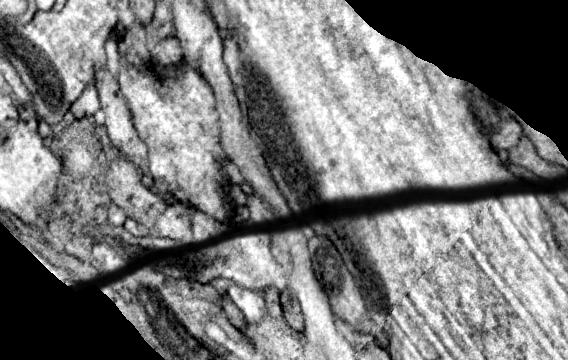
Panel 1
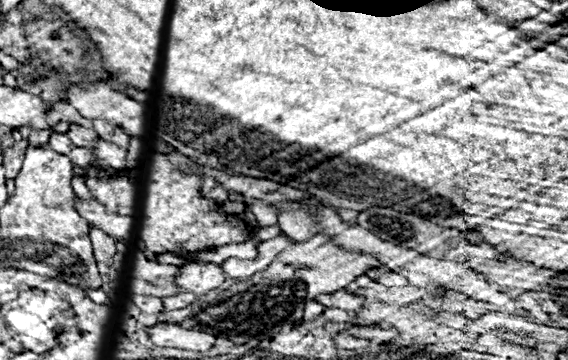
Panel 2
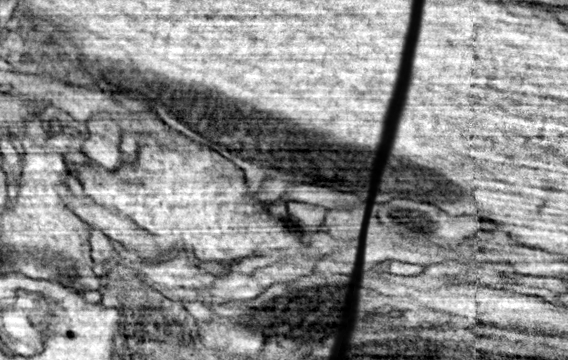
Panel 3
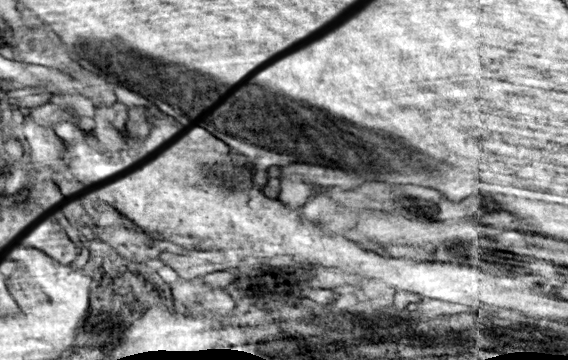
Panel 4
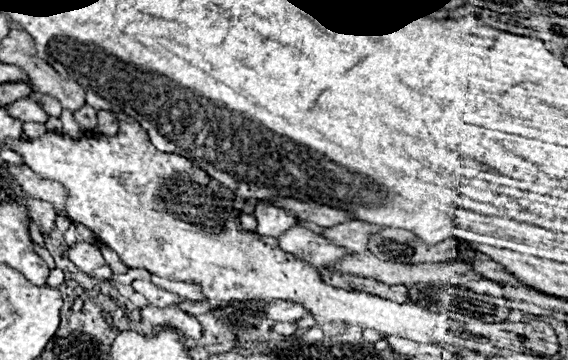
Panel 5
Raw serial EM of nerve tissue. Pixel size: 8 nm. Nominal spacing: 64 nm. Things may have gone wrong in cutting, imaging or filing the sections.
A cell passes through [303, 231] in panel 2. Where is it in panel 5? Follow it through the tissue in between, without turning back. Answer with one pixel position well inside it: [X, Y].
[353, 236]

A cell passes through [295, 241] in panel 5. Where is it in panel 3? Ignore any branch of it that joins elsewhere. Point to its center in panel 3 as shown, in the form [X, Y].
[324, 244]

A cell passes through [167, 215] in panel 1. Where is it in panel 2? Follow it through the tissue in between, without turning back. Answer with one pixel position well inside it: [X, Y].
[198, 278]

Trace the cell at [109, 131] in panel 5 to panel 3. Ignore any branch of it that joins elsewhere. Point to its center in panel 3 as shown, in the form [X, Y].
[130, 144]

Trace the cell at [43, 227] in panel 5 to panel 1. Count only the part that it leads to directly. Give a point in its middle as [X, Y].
[87, 105]

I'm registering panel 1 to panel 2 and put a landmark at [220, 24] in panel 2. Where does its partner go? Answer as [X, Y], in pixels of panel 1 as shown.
[349, 47]

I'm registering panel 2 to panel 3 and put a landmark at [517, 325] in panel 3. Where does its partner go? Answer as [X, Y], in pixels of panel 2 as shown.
[503, 338]

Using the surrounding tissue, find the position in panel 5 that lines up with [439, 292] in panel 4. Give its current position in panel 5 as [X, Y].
[405, 333]

